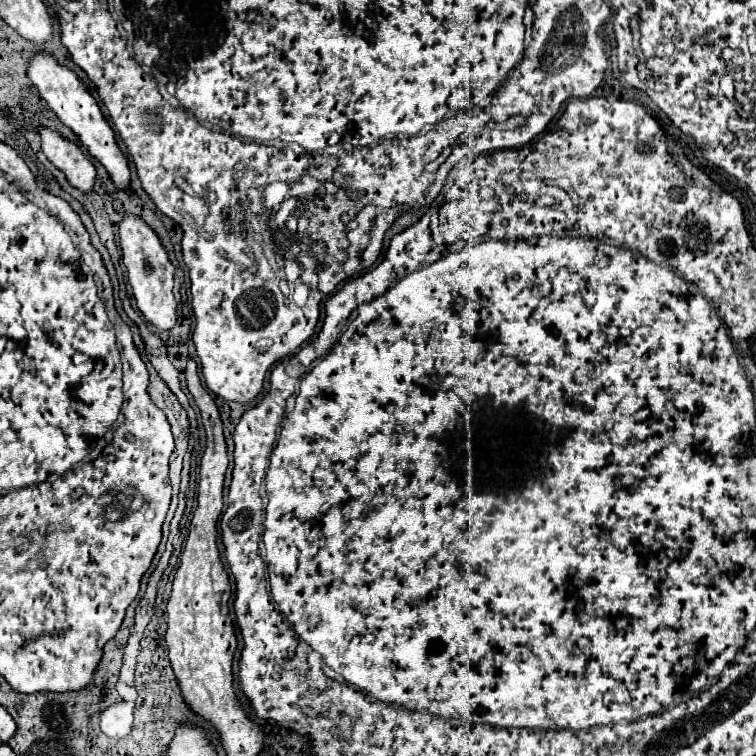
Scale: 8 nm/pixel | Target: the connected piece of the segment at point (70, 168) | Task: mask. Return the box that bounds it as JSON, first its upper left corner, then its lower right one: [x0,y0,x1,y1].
[37,127,95,193]

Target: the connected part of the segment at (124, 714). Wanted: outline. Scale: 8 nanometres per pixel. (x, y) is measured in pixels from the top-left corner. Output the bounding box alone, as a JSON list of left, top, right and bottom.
[101,701,133,739]

